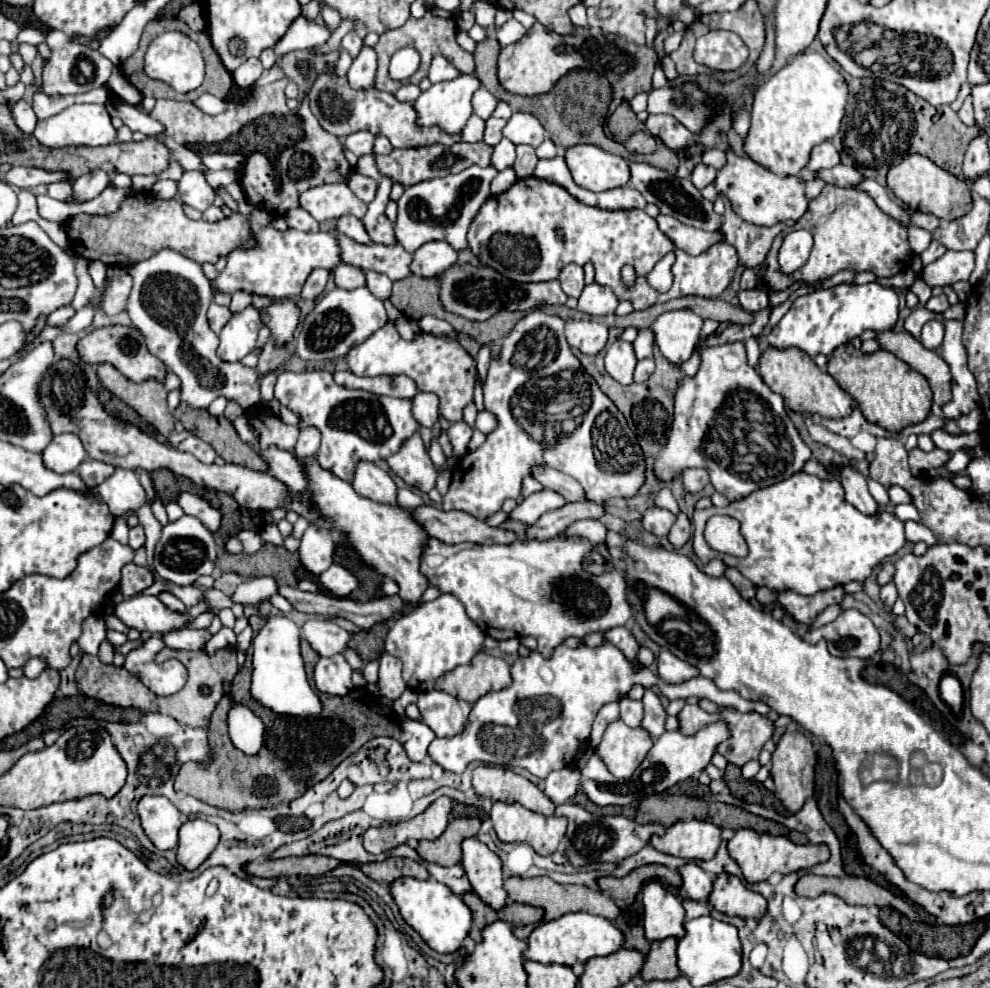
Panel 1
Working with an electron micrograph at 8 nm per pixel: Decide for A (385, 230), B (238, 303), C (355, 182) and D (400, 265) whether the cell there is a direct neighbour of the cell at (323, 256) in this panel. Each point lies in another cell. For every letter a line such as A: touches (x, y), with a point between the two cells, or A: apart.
A: apart
B: touches (243, 291)
C: apart
D: touches (340, 247)

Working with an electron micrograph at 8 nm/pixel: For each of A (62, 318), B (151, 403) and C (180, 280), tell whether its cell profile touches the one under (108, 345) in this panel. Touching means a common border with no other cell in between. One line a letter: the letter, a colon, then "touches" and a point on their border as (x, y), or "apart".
A: apart
B: touches (127, 377)
C: touches (147, 347)

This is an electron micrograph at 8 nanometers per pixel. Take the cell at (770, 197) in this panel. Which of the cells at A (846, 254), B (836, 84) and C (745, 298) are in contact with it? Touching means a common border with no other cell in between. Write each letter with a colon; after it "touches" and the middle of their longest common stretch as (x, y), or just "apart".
A: touches (805, 212)
B: touches (769, 168)
C: apart

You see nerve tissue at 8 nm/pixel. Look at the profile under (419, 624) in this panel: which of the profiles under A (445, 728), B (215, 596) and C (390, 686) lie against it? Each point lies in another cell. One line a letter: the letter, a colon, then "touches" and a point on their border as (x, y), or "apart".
A: touches (427, 690)
B: apart
C: touches (401, 663)

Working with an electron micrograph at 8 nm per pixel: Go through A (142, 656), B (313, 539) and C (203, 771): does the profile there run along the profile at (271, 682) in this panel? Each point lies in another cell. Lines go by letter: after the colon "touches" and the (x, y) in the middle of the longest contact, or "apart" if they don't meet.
A: apart
B: apart
C: touches (270, 709)

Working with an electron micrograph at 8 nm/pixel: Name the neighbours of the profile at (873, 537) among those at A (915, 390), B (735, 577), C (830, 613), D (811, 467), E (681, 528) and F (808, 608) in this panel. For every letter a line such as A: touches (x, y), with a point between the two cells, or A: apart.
A: apart
B: touches (743, 575)
C: apart
D: touches (817, 475)
E: touches (692, 529)
F: touches (811, 594)

